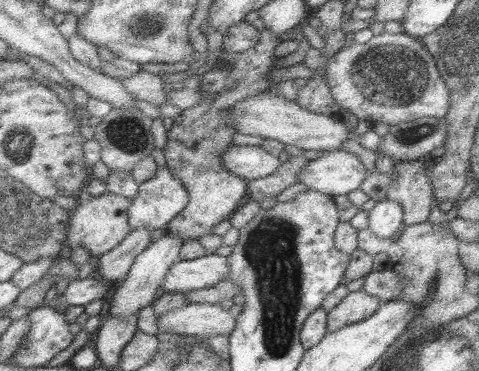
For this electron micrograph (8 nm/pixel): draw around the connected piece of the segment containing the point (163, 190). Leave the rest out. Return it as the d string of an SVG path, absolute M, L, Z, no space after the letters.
M166 166L138 185L137 195L127 209L131 230L138 227L159 229L167 225L188 203L189 194Z

